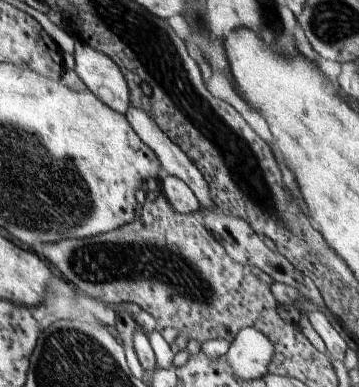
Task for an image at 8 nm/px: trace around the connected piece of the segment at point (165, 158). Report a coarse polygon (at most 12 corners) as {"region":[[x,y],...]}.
{"region":[[129,105],[133,131],[168,176],[181,179],[201,207],[213,199],[203,175],[143,109]]}

